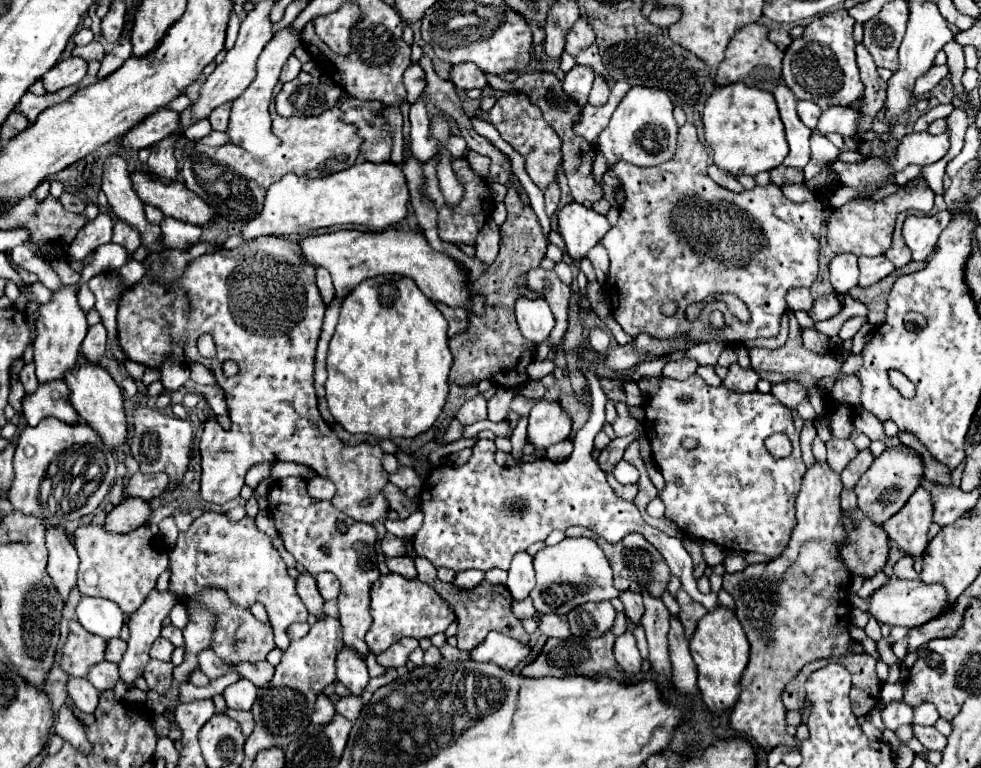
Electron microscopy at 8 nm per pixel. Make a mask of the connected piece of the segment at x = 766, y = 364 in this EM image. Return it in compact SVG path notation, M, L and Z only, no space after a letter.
M788 310L788 318L790 318L790 334L788 334L788 340L782 348L778 350L768 350L768 348L758 348L754 346L750 350L750 362L752 362L752 368L760 374L760 378L768 380L770 384L778 384L778 382L784 382L784 380L798 380L800 384L804 384L808 390L816 384L820 384L820 380L824 376L836 376L840 378L840 362L836 362L834 354L828 352L828 354L814 354L810 350L806 350L802 346L802 334L800 334L800 324L796 322L796 316L792 310Z

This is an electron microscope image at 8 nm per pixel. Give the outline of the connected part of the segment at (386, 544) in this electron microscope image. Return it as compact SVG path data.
M386 534L386 536L382 538L380 546L382 546L382 552L384 552L386 556L390 556L390 558L394 558L394 556L404 556L404 554L406 554L404 540L400 540L398 536L392 536L392 534Z

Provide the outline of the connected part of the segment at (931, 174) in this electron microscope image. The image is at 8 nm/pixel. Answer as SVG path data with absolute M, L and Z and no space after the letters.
M946 154L946 156L940 158L936 164L930 164L930 166L924 166L924 168L922 168L922 176L928 180L930 188L932 188L934 194L938 194L938 196L944 196L942 178L944 178L944 172L946 172L946 164L948 164L950 160L952 160L952 158Z

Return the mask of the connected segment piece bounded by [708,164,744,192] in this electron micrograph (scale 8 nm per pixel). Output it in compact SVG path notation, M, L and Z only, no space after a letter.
M714 164L708 168L708 176L710 176L716 184L720 184L720 186L724 186L724 188L732 190L732 192L740 192L740 190L744 190L744 188L742 188L742 184L740 184L732 174L728 174L728 172L720 170L720 168L716 168Z

